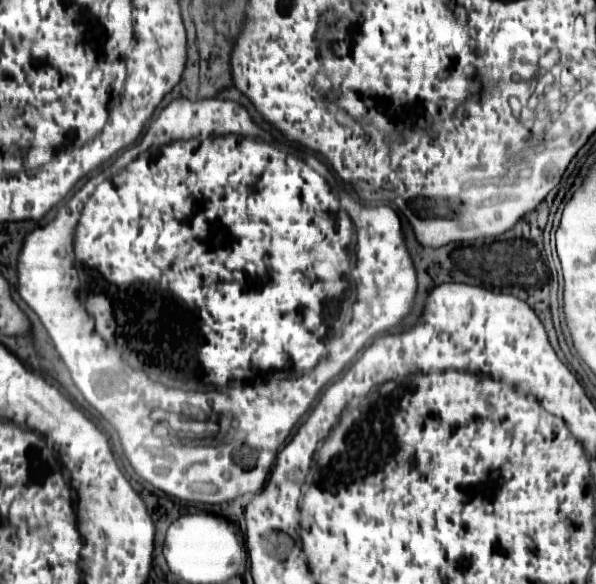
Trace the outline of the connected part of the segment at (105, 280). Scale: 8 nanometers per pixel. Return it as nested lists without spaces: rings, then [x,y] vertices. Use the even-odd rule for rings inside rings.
[[[184,96],[174,98],[166,108],[162,108],[160,116],[148,128],[148,146],[160,146],[160,148],[154,148],[154,150],[148,150],[148,152],[140,154],[124,170],[116,172],[114,176],[110,176],[110,174],[116,168],[110,168],[110,170],[100,172],[98,176],[92,176],[64,206],[58,208],[58,214],[50,224],[32,230],[24,238],[22,250],[18,254],[18,294],[36,312],[36,316],[44,324],[56,352],[60,354],[66,368],[70,370],[70,376],[72,376],[76,388],[82,392],[87,404],[98,410],[100,423],[97,421],[94,424],[106,436],[108,436],[108,432],[104,430],[104,422],[114,430],[116,440],[110,440],[110,436],[108,436],[108,444],[112,448],[112,454],[114,454],[114,460],[116,460],[118,468],[123,470],[124,477],[127,474],[138,474],[140,478],[150,482],[154,488],[158,488],[162,492],[168,492],[173,498],[180,501],[194,502],[198,505],[224,504],[232,502],[232,500],[236,500],[244,494],[262,492],[262,488],[266,484],[266,478],[268,478],[270,470],[276,462],[280,446],[292,434],[292,430],[300,422],[300,418],[308,412],[308,408],[316,400],[316,396],[336,379],[340,372],[345,370],[346,366],[354,360],[354,356],[366,344],[402,328],[404,320],[414,312],[414,300],[416,300],[416,292],[418,292],[418,272],[416,272],[414,260],[408,252],[406,236],[404,236],[402,222],[400,222],[396,210],[387,204],[377,206],[364,204],[356,199],[352,191],[346,191],[343,188],[339,189],[340,199],[338,200],[338,196],[332,192],[328,180],[322,178],[302,158],[294,156],[294,154],[286,154],[272,144],[254,140],[254,138],[258,138],[264,141],[264,138],[267,137],[268,133],[250,118],[248,110],[234,100],[220,100],[220,98],[188,100]],[[228,130],[236,130],[236,134],[252,134],[252,138],[234,136],[234,134],[224,136],[224,138],[213,136],[215,134],[228,134]],[[72,246],[74,246],[76,268],[78,268],[78,278],[80,278],[80,300],[82,300],[84,306],[80,304],[78,294],[76,294],[78,278],[76,278],[76,268],[74,268],[74,258],[72,258]],[[154,388],[162,388],[162,404],[164,404],[164,396],[166,396],[168,390],[178,392],[178,394],[172,394],[172,398],[176,400],[176,410],[170,410],[170,412],[189,412],[190,420],[196,419],[201,413],[216,413],[220,430],[212,438],[212,444],[204,444],[204,440],[181,442],[179,439],[181,417],[176,420],[176,415],[171,413],[170,428],[174,430],[174,440],[176,440],[174,444],[178,444],[178,446],[172,446],[172,444],[166,446],[158,438],[158,434],[154,434],[154,426],[156,426],[156,422],[152,422],[152,412],[156,410],[156,406],[152,406]]]

